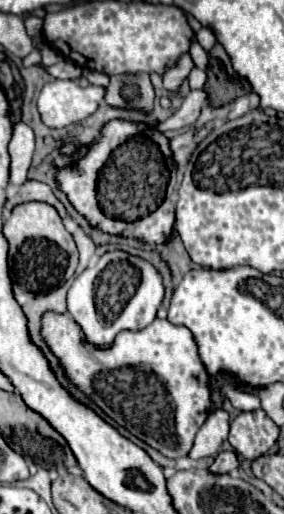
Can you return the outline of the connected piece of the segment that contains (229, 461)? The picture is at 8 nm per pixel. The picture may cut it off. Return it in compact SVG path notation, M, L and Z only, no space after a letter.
M220 452L214 462L208 466L208 470L212 474L228 474L228 472L234 472L238 468L236 464L236 454L234 452Z

